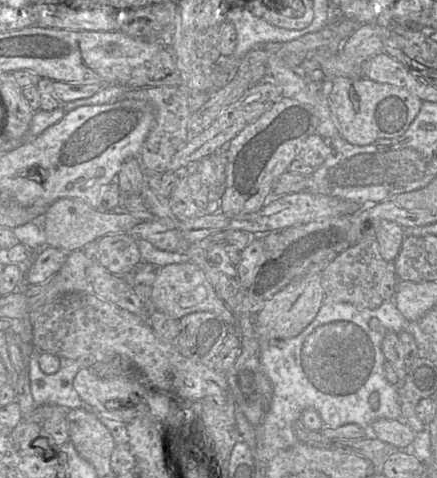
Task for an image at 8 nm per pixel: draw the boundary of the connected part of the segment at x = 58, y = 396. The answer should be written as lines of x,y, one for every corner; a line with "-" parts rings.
37,351
29,361
29,378
33,400
36,407
58,405
67,410
90,408
79,396
73,386
80,365
64,357
60,358
60,368
54,374
45,374
39,367

